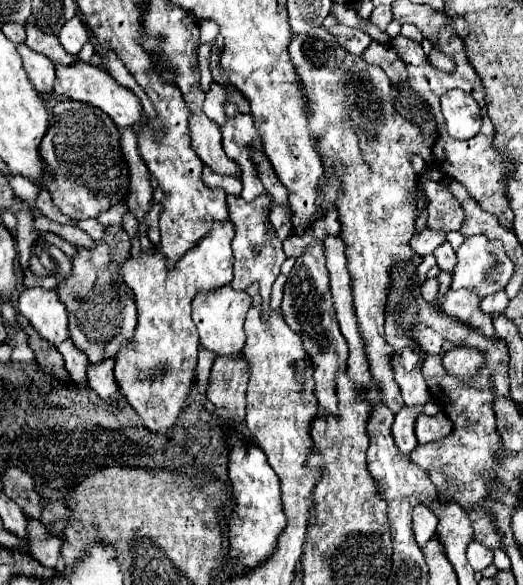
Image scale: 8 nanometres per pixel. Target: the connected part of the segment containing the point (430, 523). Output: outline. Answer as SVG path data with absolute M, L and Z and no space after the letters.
M426 505L414 507L414 535L418 545L426 545L426 541L434 535L436 525L438 525L438 517Z

